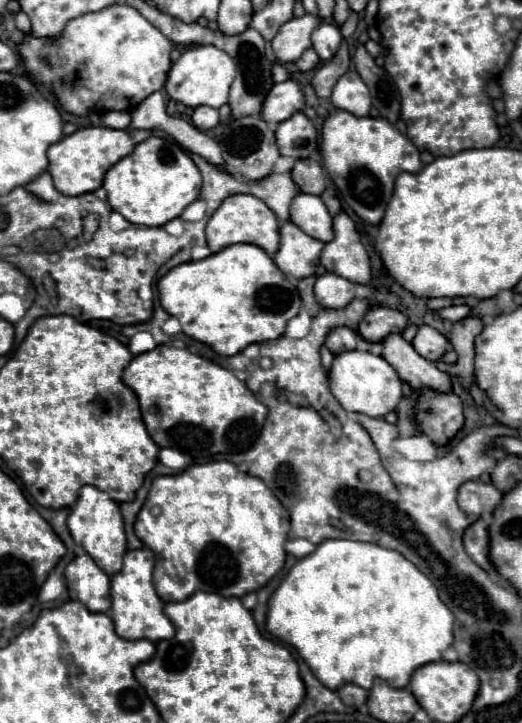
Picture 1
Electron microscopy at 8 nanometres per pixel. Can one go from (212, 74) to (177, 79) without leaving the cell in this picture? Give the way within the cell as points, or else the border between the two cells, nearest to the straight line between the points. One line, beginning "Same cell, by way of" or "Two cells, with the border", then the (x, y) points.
Same cell, by way of (182, 67)

